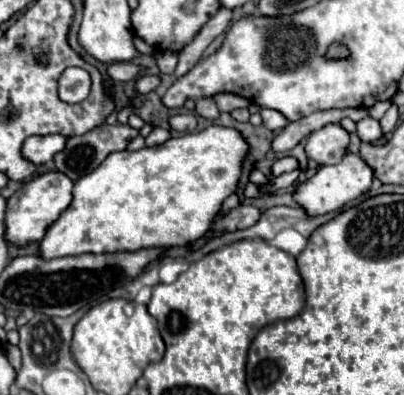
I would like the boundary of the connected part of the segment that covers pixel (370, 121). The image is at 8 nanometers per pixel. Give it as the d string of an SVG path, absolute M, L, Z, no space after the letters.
M365 117L357 123L357 135L361 141L365 143L373 143L377 139L381 139L381 127L379 127L379 121L373 119L373 117Z

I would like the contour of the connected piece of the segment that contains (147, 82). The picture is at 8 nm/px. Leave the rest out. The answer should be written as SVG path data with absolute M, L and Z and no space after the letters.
M145 75L145 77L139 77L137 79L137 91L139 93L151 93L151 91L155 91L157 87L159 87L159 83L161 83L161 79L157 77L157 75Z

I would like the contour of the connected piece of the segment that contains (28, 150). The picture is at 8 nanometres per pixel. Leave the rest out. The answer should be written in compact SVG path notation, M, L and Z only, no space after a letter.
M33 135L29 139L25 139L21 153L27 161L35 163L35 165L43 165L47 161L51 161L59 151L63 151L65 147L65 137L63 135Z

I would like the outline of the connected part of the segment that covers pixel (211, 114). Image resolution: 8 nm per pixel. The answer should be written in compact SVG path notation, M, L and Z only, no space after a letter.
M203 97L203 99L197 99L197 107L195 107L197 115L209 119L209 121L215 121L219 117L219 109L217 109L217 103L213 101L213 97Z

